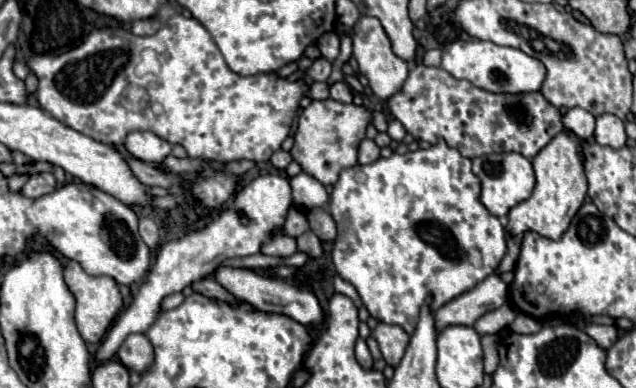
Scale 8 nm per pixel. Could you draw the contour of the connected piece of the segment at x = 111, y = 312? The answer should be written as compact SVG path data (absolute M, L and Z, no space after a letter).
M78 262L66 264L64 282L76 298L76 326L78 326L80 336L86 342L92 342L92 344L102 342L106 330L110 328L110 324L114 322L114 318L118 316L118 312L122 310L122 304L124 304L122 296L120 296L120 290L118 290L118 284L110 276L90 276L90 274L86 274Z

